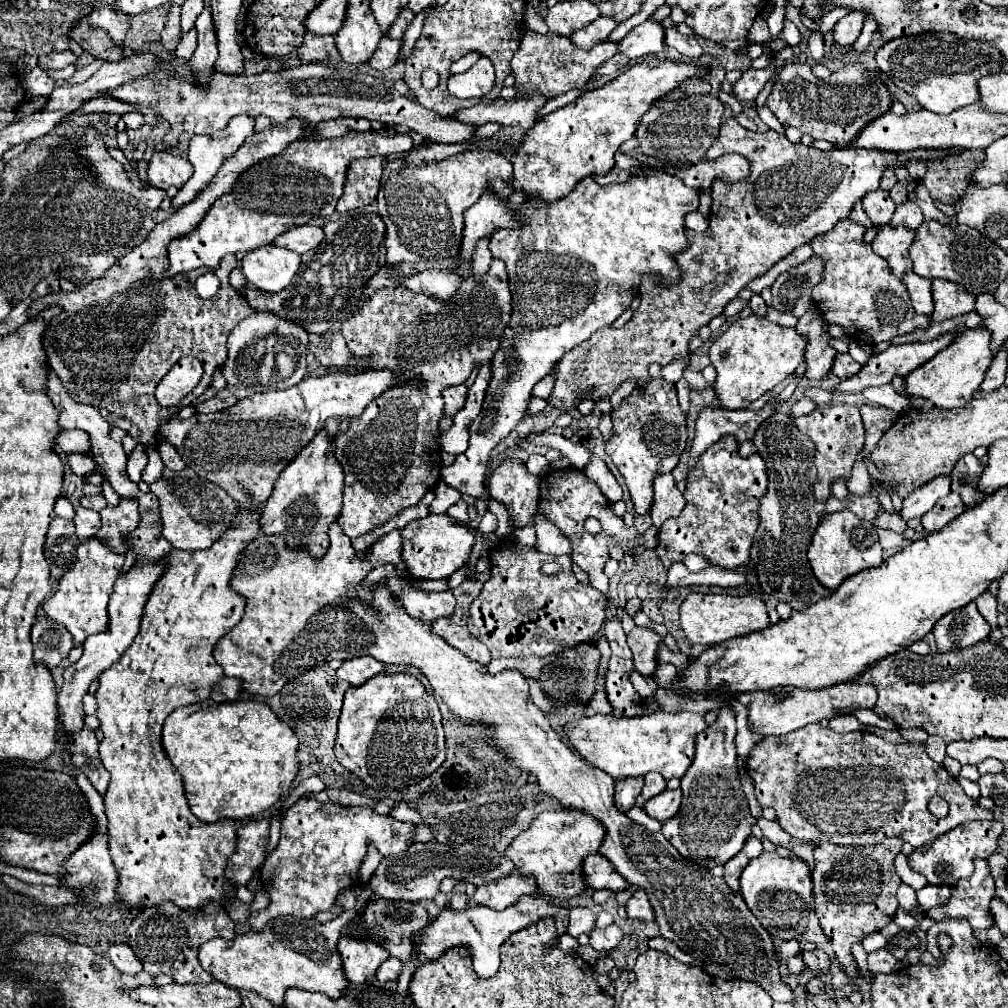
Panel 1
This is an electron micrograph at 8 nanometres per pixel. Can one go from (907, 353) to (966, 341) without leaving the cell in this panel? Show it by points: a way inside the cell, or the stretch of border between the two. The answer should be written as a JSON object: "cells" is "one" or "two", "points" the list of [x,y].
{"cells":"two","points":[[906,377],[914,372],[914,370],[920,368],[920,366],[923,366],[930,358],[936,357],[940,350],[947,348],[954,341],[955,335]]}

